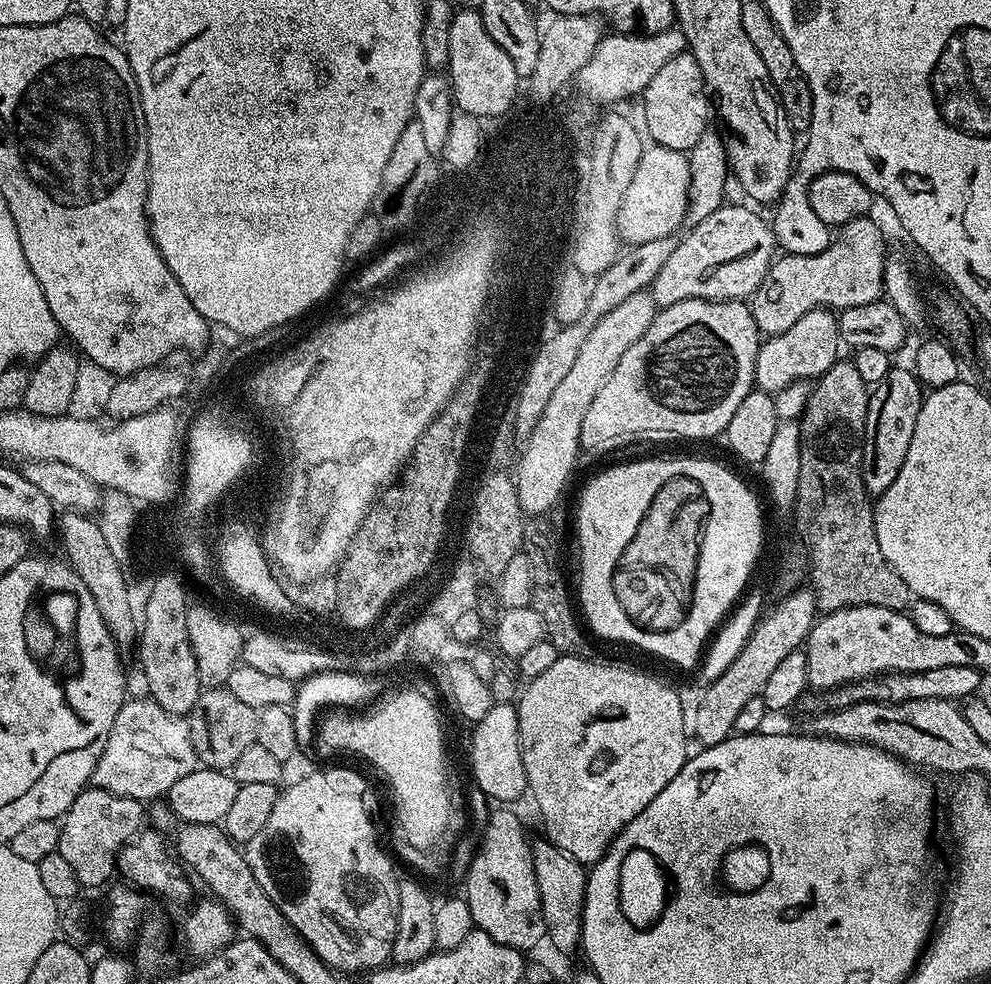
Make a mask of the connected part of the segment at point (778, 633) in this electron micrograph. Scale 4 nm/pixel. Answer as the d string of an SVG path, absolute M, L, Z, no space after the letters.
M792 590L772 612L768 613L756 625L746 646L742 648L742 654L730 664L725 674L707 685L700 698L694 716L693 735L700 740L701 747L717 745L718 742L727 740L735 731L734 721L742 706L746 706L750 699L759 696L765 688L766 681L770 679L775 667L782 662L791 652L797 651L807 641L808 632L818 619L818 609L815 595L811 591Z

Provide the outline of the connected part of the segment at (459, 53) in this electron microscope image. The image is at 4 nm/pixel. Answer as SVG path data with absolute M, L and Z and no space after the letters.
M461 7L452 17L446 75L452 82L455 107L472 115L504 116L513 111L516 87L522 84L522 77L514 70L514 62L510 62L506 50L490 38L475 7Z

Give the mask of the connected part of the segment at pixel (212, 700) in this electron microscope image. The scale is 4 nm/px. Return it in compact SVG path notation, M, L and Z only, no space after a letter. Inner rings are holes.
M226 687L204 688L187 717L197 761L205 768L231 769L241 754L256 743L256 713L255 709L228 692Z

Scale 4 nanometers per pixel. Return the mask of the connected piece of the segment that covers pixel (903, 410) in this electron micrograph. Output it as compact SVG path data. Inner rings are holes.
M911 367L892 368L880 380L877 388L871 389L864 423L864 453L862 454L862 482L866 482L869 496L879 498L898 478L898 470L902 470L902 462L906 462L906 450L910 450L910 438L914 438L914 426L918 422L918 410L922 410L922 402L926 395L919 377Z

